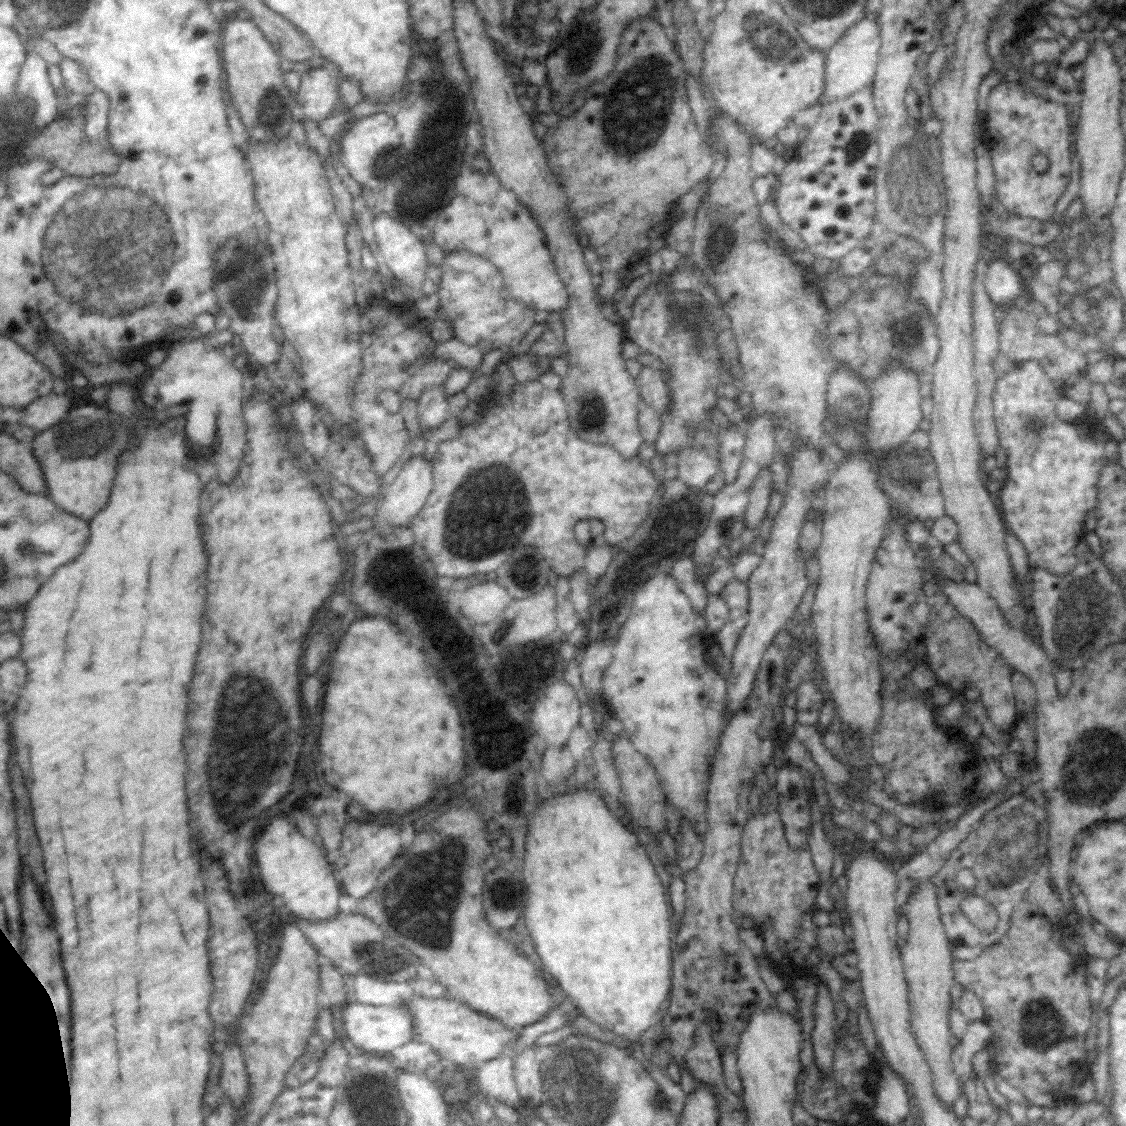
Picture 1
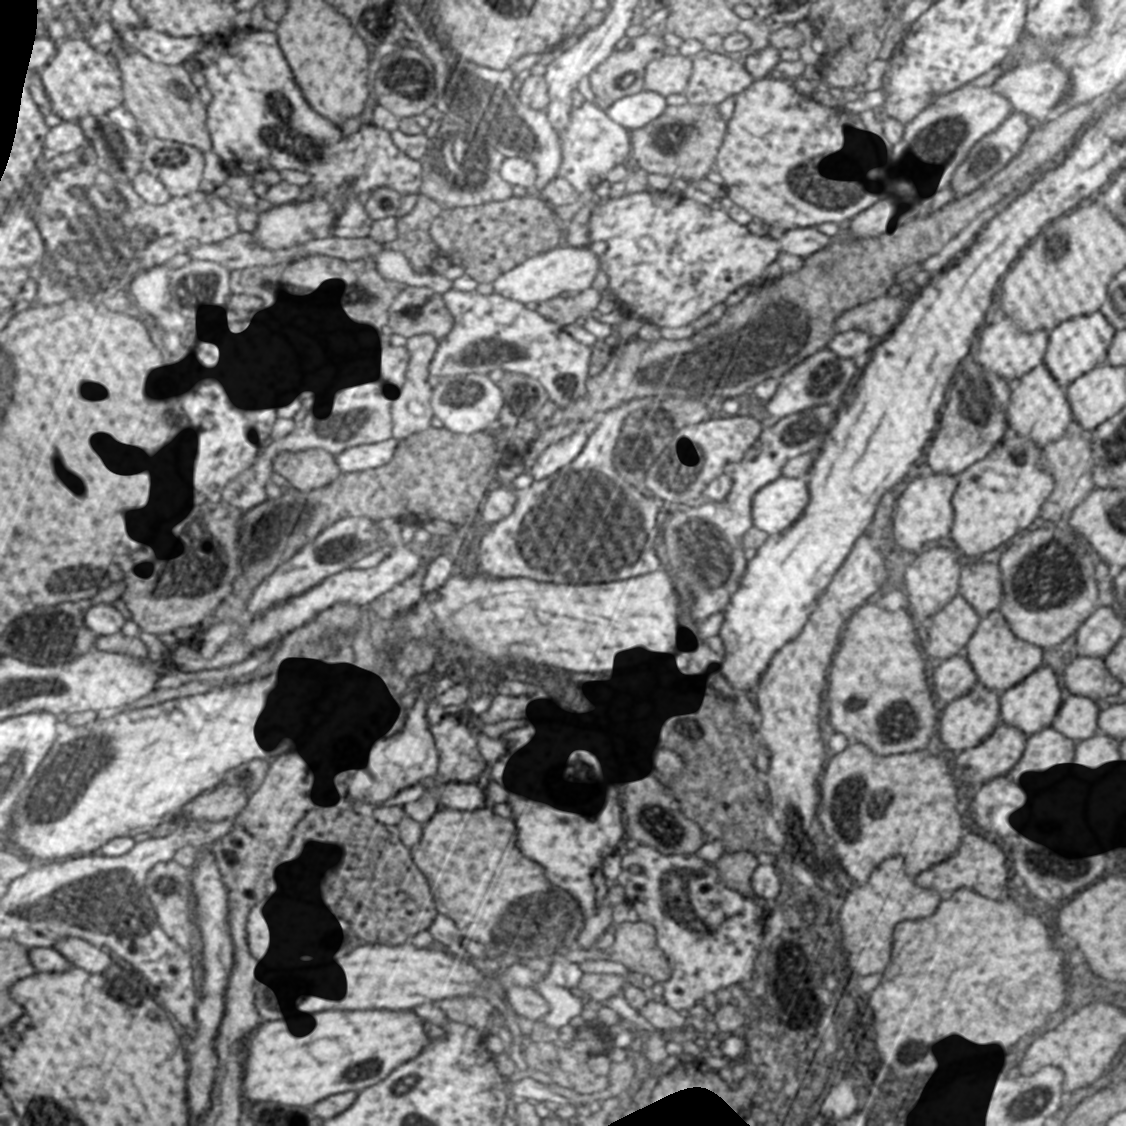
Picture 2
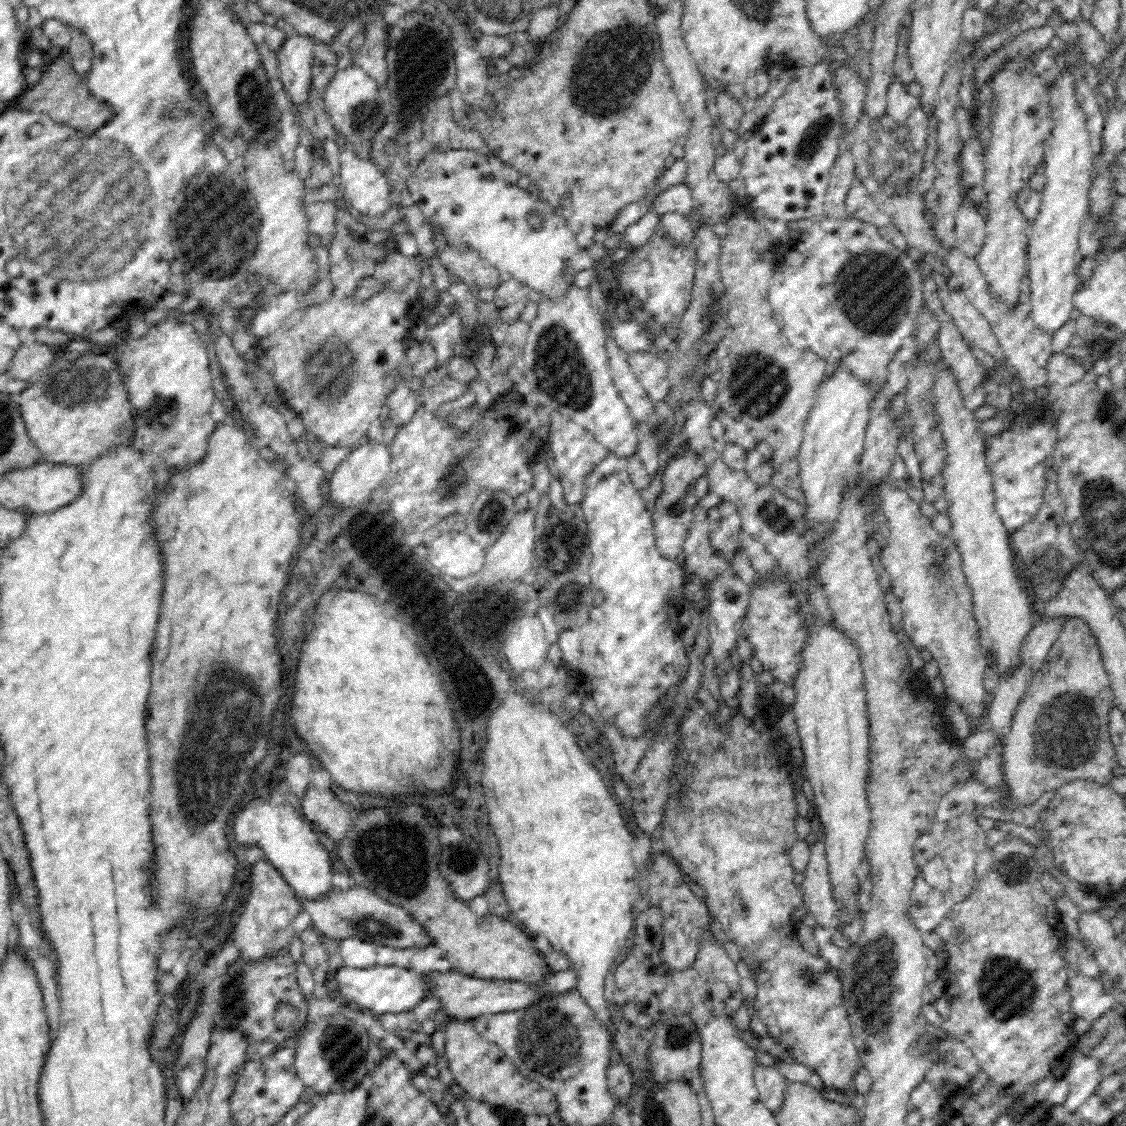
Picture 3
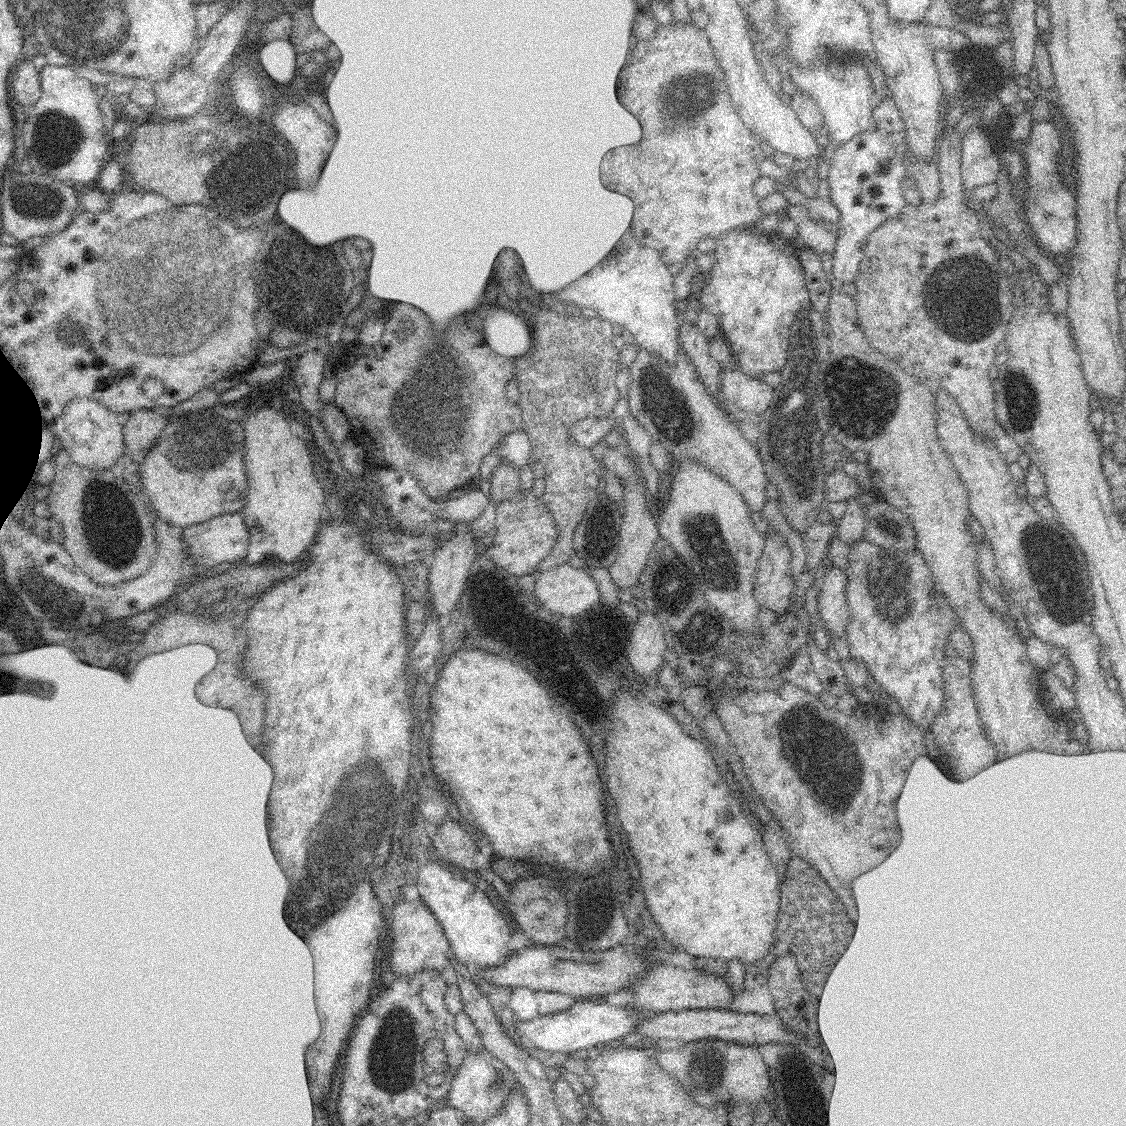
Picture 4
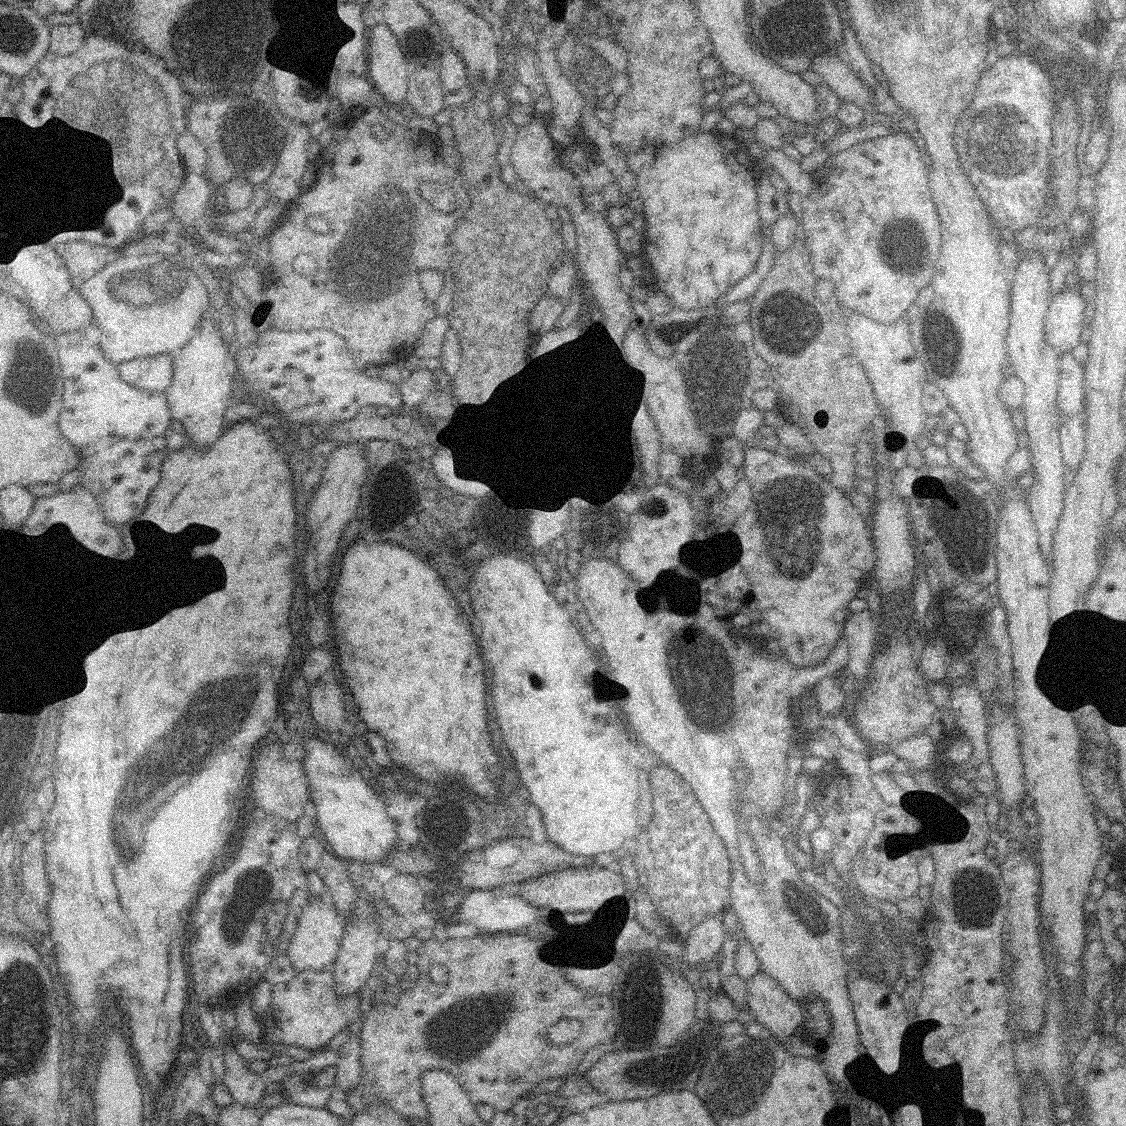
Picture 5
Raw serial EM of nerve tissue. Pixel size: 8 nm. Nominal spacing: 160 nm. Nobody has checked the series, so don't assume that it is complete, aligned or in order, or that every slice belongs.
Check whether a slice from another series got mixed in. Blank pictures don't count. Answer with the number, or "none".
2

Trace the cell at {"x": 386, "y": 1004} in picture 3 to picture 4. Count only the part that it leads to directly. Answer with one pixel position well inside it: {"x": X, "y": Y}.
{"x": 584, "y": 1025}

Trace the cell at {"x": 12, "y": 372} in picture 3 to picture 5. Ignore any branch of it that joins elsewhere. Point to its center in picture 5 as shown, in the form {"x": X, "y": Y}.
{"x": 88, "y": 258}

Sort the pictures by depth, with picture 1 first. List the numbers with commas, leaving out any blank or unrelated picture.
1, 3, 4, 5

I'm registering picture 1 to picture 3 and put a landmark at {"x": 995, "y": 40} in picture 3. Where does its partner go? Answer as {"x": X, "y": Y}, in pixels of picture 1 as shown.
{"x": 1021, "y": 80}

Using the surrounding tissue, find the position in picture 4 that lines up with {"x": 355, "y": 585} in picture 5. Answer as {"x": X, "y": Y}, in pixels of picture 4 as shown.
{"x": 465, "y": 712}

